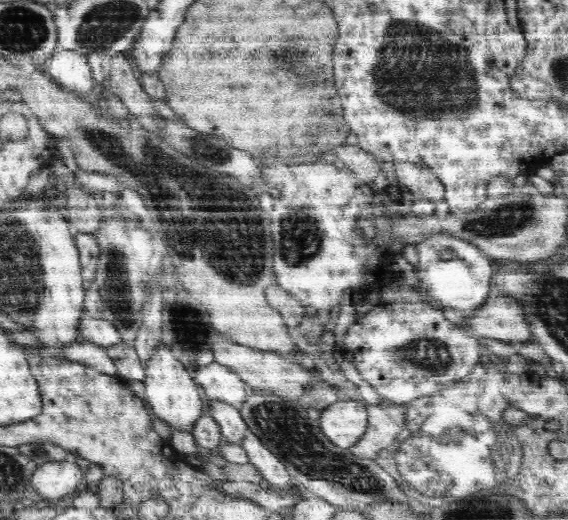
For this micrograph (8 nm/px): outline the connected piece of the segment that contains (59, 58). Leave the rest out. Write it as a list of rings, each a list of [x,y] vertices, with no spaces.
[[[58,49],[41,69],[63,88],[85,97],[94,93],[96,82],[86,55],[74,50]]]

